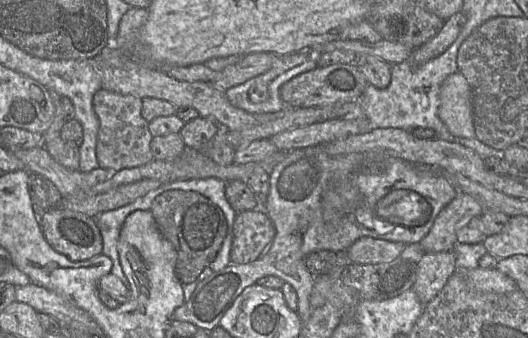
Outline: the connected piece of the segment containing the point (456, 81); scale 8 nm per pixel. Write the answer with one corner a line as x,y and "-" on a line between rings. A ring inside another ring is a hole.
459,71
449,75
440,87
438,116
453,136
476,138
472,89

